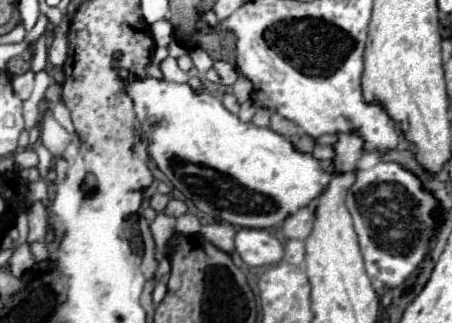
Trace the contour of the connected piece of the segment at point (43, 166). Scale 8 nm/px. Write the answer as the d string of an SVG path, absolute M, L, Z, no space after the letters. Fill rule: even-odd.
M40 144L40 146L36 146L36 152L38 152L38 158L40 158L40 162L38 162L38 172L40 172L40 176L42 178L46 178L48 176L48 172L52 170L52 164L54 164L54 156Z

